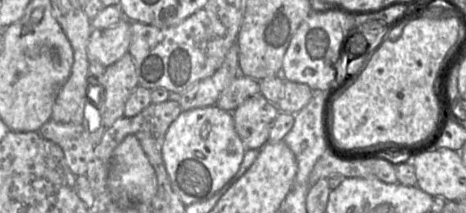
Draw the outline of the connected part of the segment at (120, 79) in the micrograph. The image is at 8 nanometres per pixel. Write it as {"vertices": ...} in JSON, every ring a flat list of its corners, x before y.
{"vertices":[[130,53,106,67,102,85,104,99,101,100,100,111,103,125,107,129,124,116,126,102,139,85,136,66]]}

